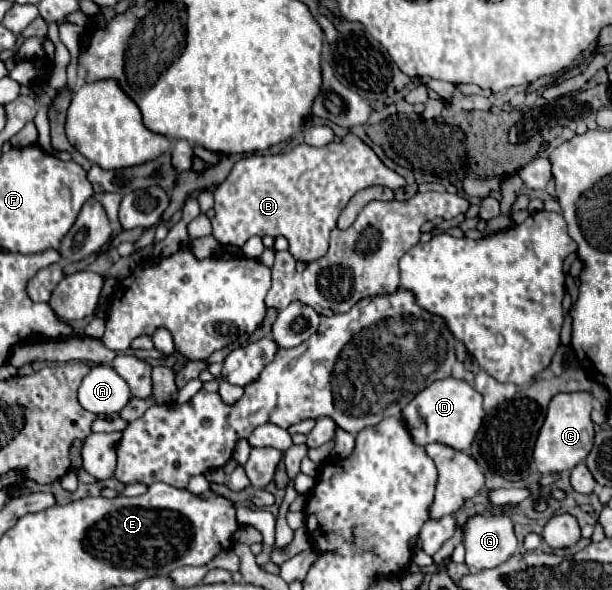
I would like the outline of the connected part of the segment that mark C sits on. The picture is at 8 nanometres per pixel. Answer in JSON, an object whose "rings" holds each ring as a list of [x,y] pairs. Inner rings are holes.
{"rings":[[[560,392],[548,404],[548,414],[544,418],[544,426],[536,438],[534,446],[534,464],[540,474],[564,472],[584,462],[594,443],[594,423],[590,420],[592,402],[588,392]]]}

